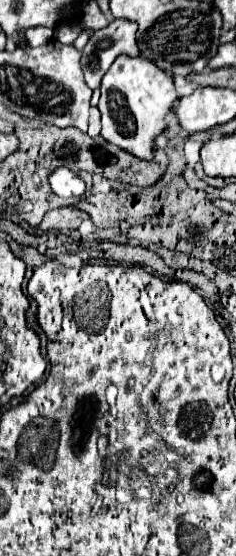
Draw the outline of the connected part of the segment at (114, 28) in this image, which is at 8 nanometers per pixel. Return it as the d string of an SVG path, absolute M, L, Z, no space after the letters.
M113 19L105 29L99 29L95 31L85 49L83 49L83 59L81 59L81 65L83 65L83 73L85 73L85 81L91 89L97 89L103 75L107 73L107 69L111 67L111 63L119 57L119 55L139 55L139 47L137 47L137 39L135 39L135 33L137 33L137 25L131 23L131 21L125 21L125 19Z

